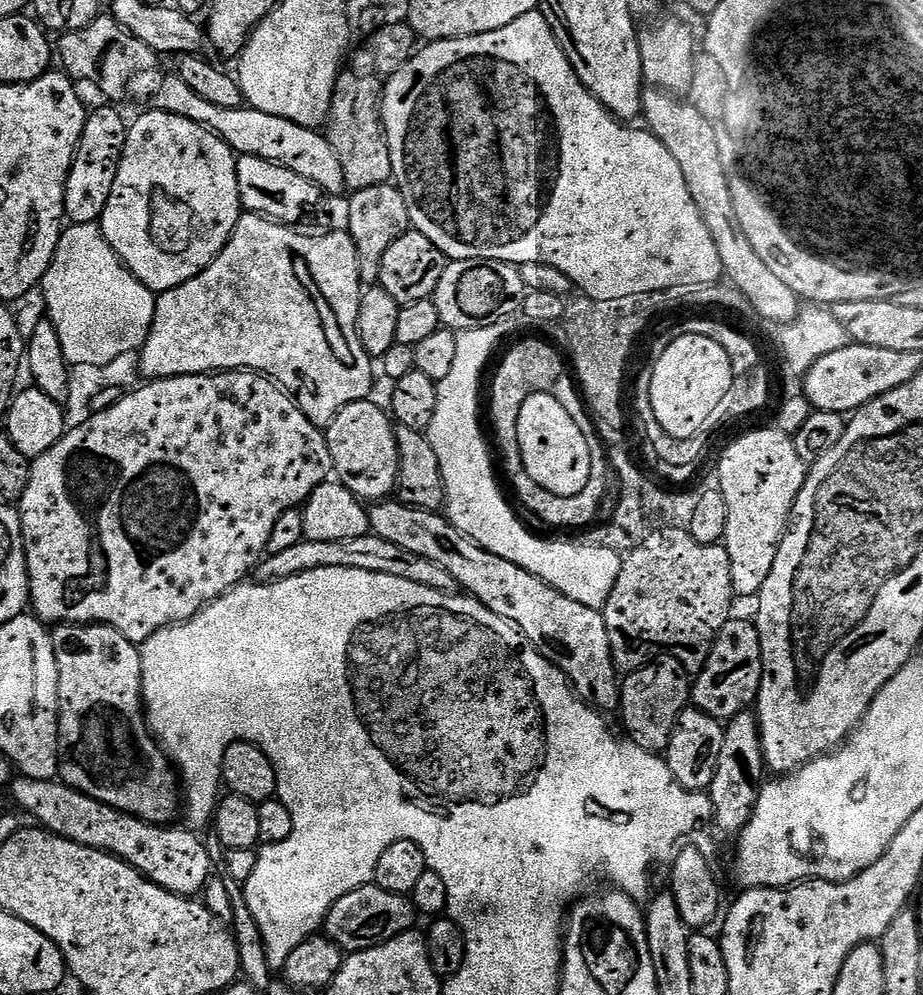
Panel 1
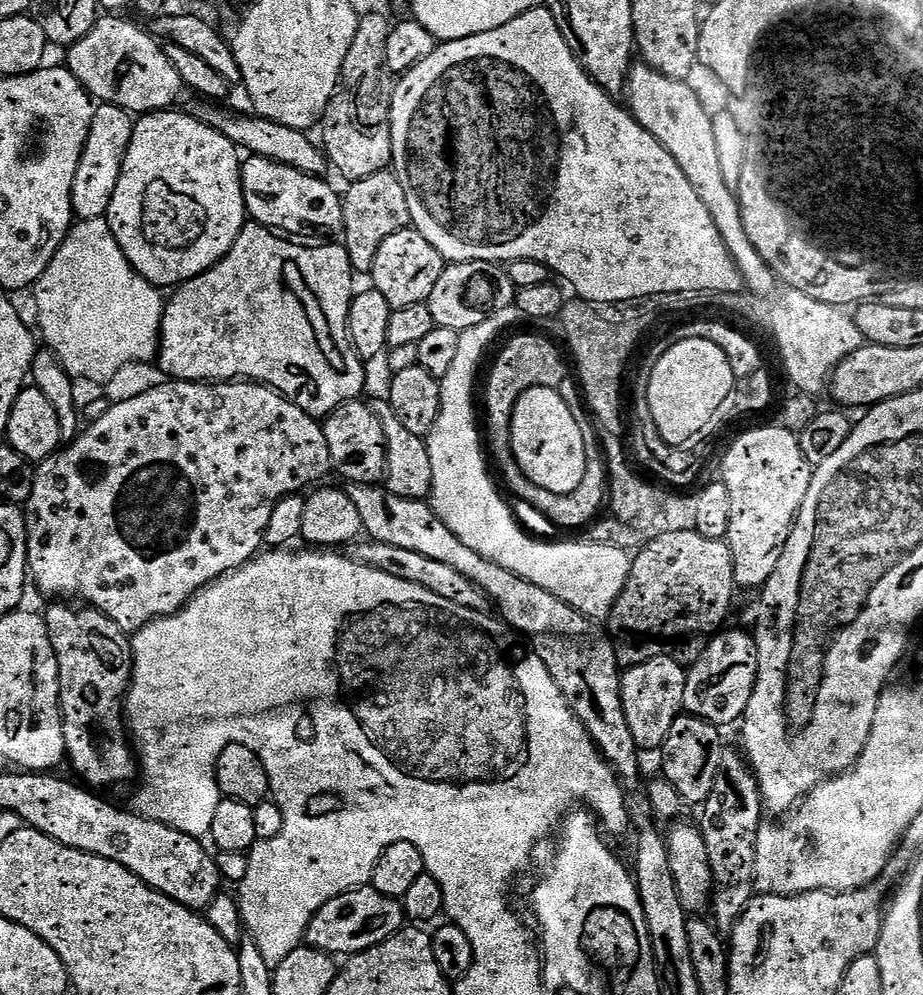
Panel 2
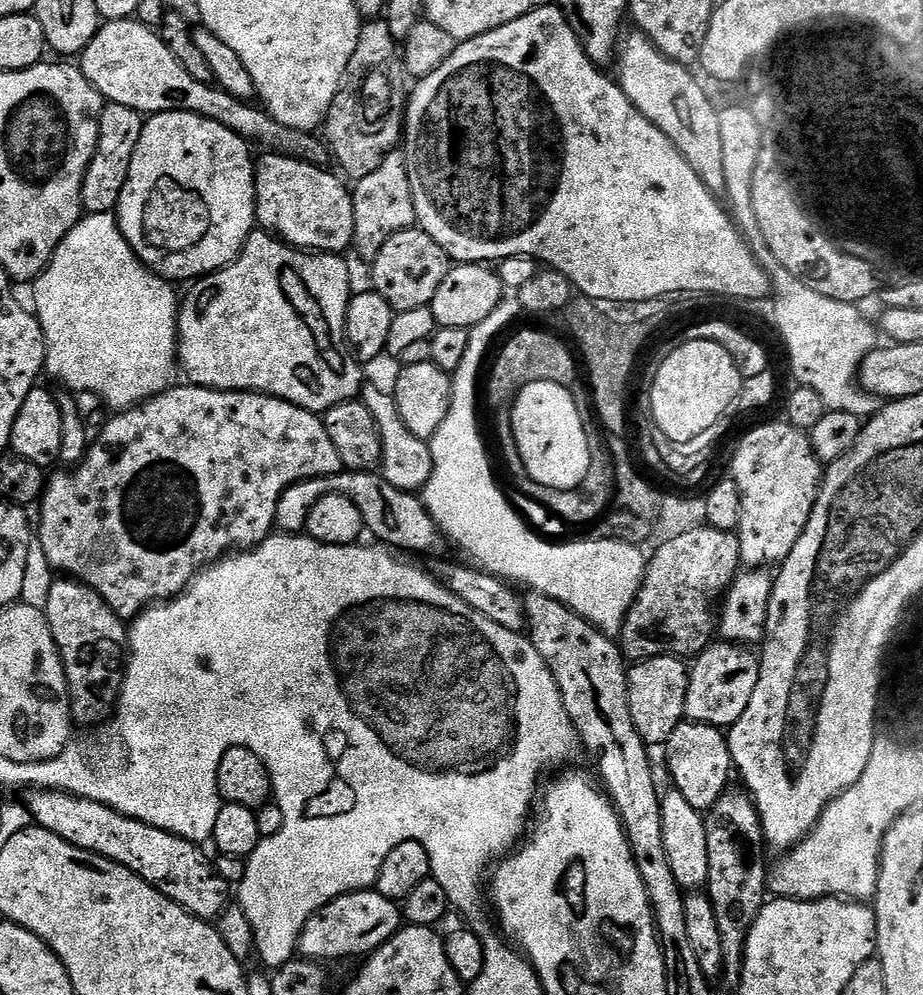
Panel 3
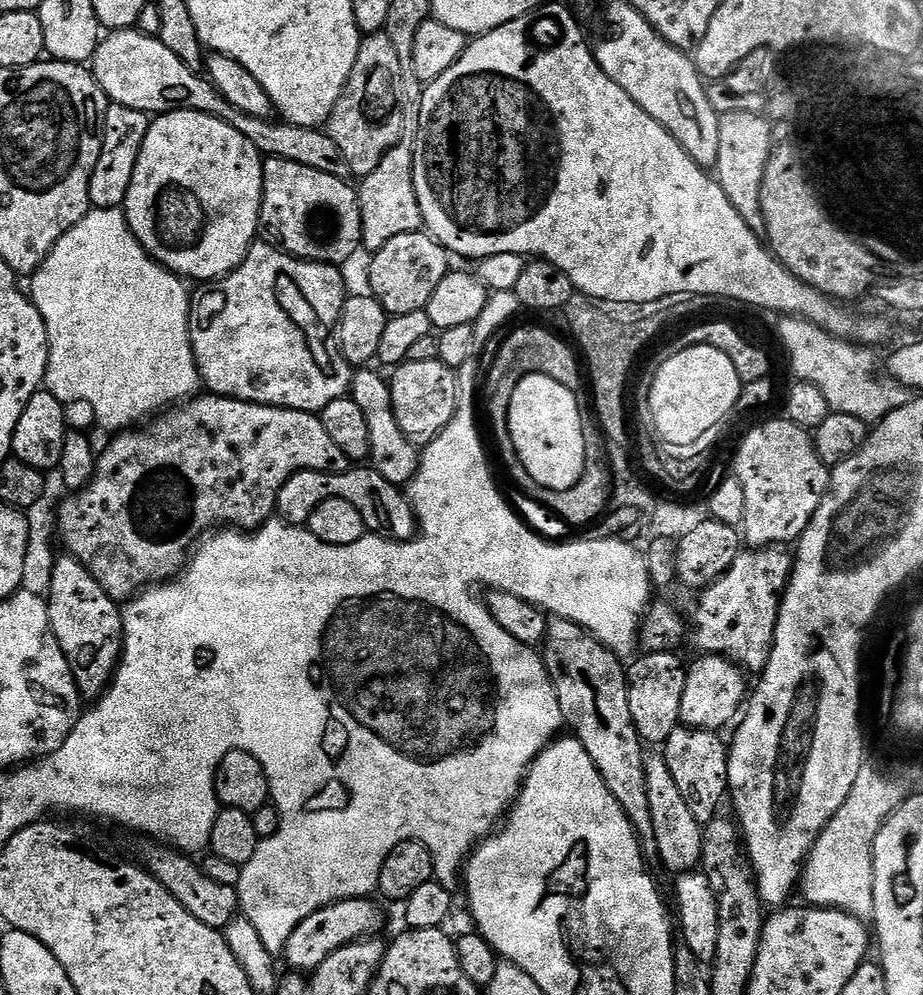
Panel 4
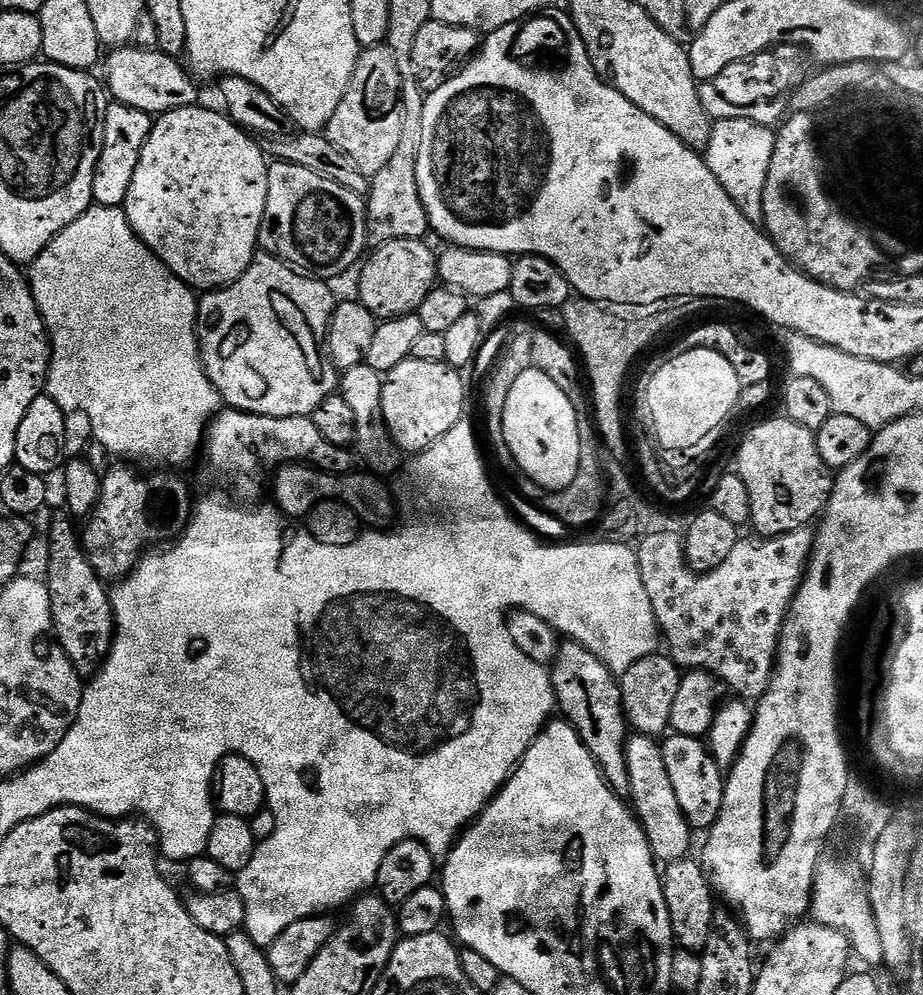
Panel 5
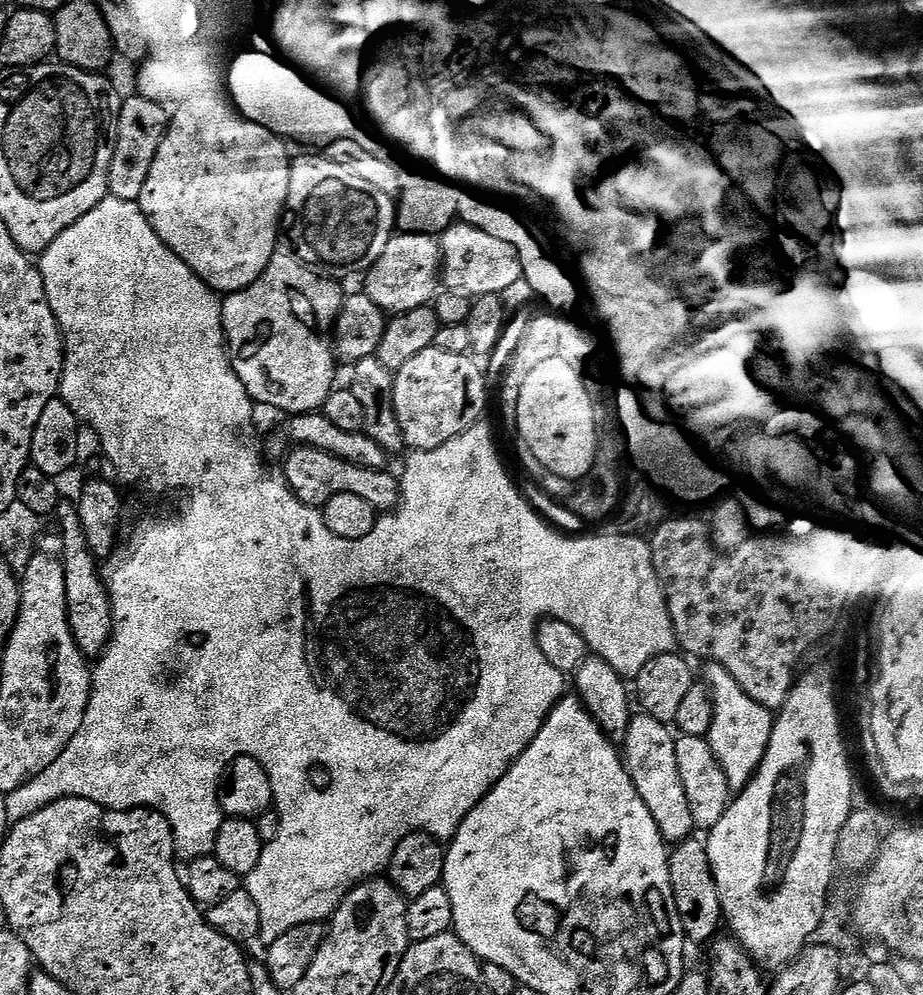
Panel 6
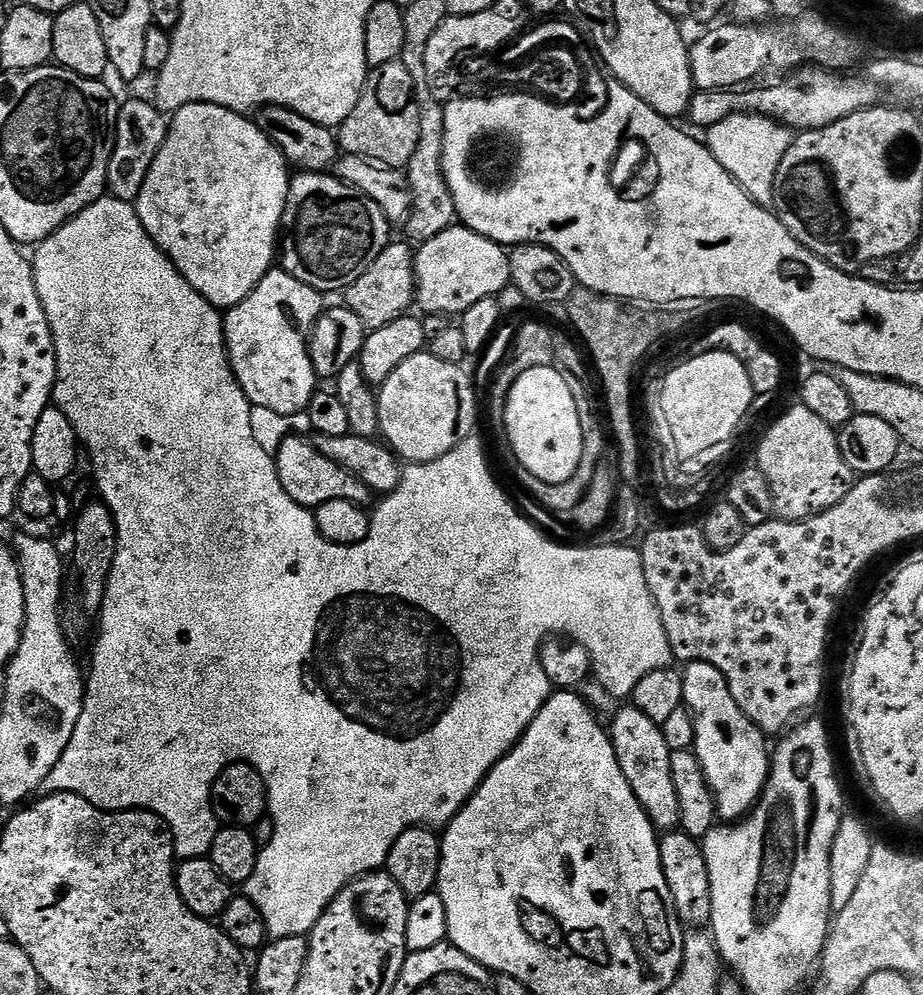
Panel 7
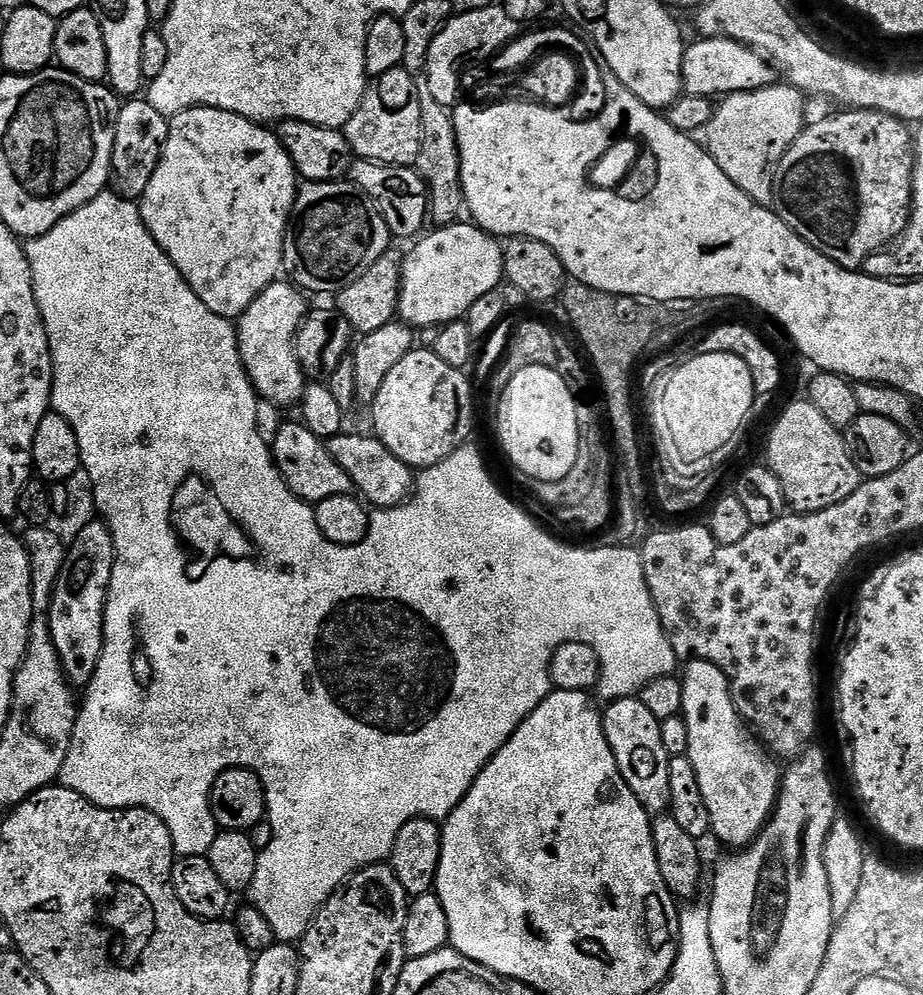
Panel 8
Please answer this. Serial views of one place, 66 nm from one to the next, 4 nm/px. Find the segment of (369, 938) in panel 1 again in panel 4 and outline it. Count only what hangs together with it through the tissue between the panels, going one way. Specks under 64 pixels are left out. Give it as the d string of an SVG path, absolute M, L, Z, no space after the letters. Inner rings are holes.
M375 899L340 900L337 904L328 904L322 910L310 914L290 934L282 953L282 960L289 964L293 973L311 974L315 972L334 950L352 944L356 940L375 937L384 928L384 912L375 904Z

